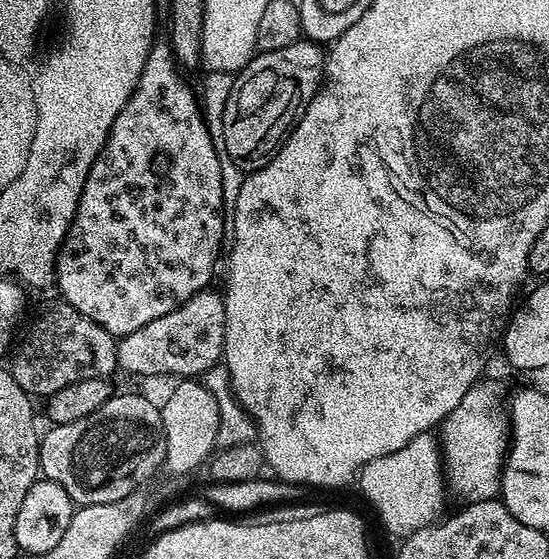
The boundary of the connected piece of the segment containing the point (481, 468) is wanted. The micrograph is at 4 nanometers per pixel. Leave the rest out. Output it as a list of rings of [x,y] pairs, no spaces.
[[[488,379],[480,380],[469,391],[465,391],[465,399],[453,407],[453,411],[443,420],[441,426],[441,450],[446,484],[450,492],[460,497],[460,502],[490,501],[500,496],[499,484],[503,478],[503,458],[509,448],[509,421],[505,416],[503,393]]]

